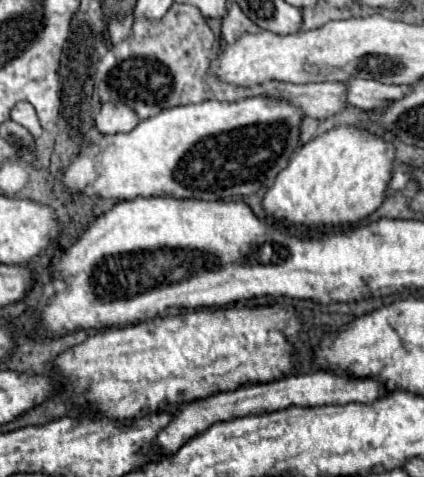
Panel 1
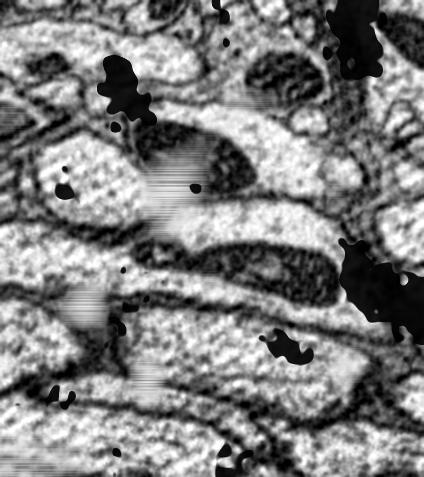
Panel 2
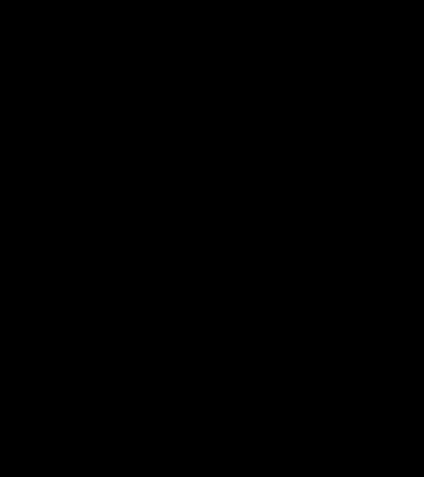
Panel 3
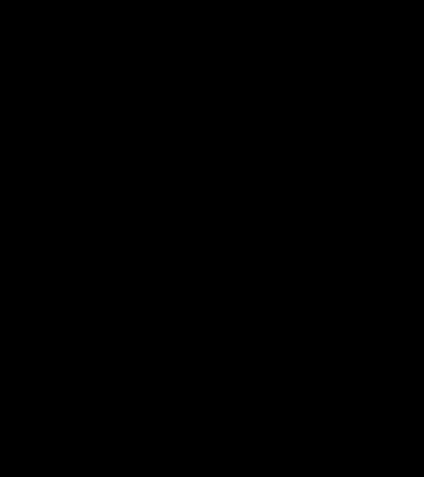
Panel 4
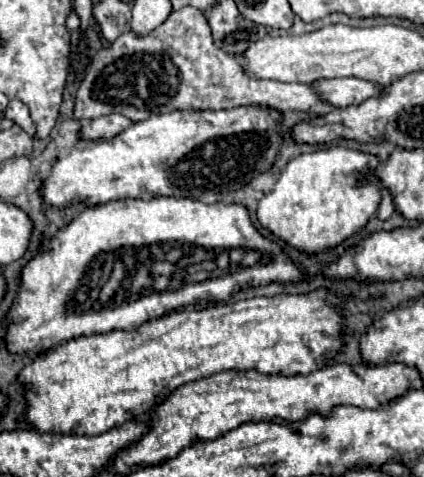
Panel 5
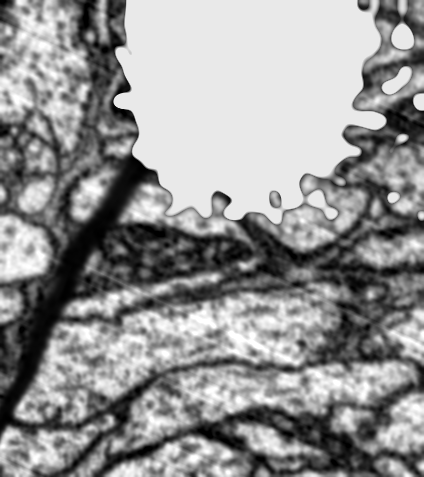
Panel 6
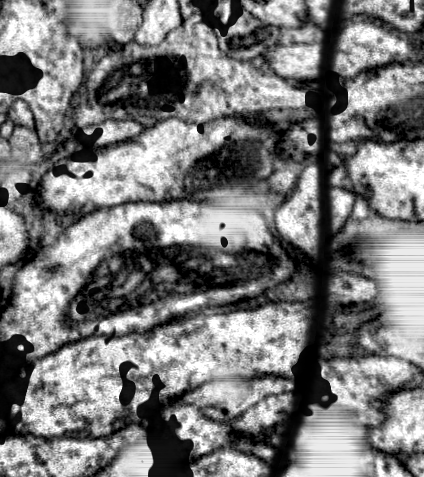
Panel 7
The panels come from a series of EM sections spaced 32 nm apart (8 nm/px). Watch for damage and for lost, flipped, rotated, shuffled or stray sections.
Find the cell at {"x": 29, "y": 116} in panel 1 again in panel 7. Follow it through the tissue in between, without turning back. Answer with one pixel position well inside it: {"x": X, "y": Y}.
{"x": 21, "y": 113}

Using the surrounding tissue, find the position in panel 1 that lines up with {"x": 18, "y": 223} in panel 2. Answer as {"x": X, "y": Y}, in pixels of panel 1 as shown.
{"x": 405, "y": 223}

